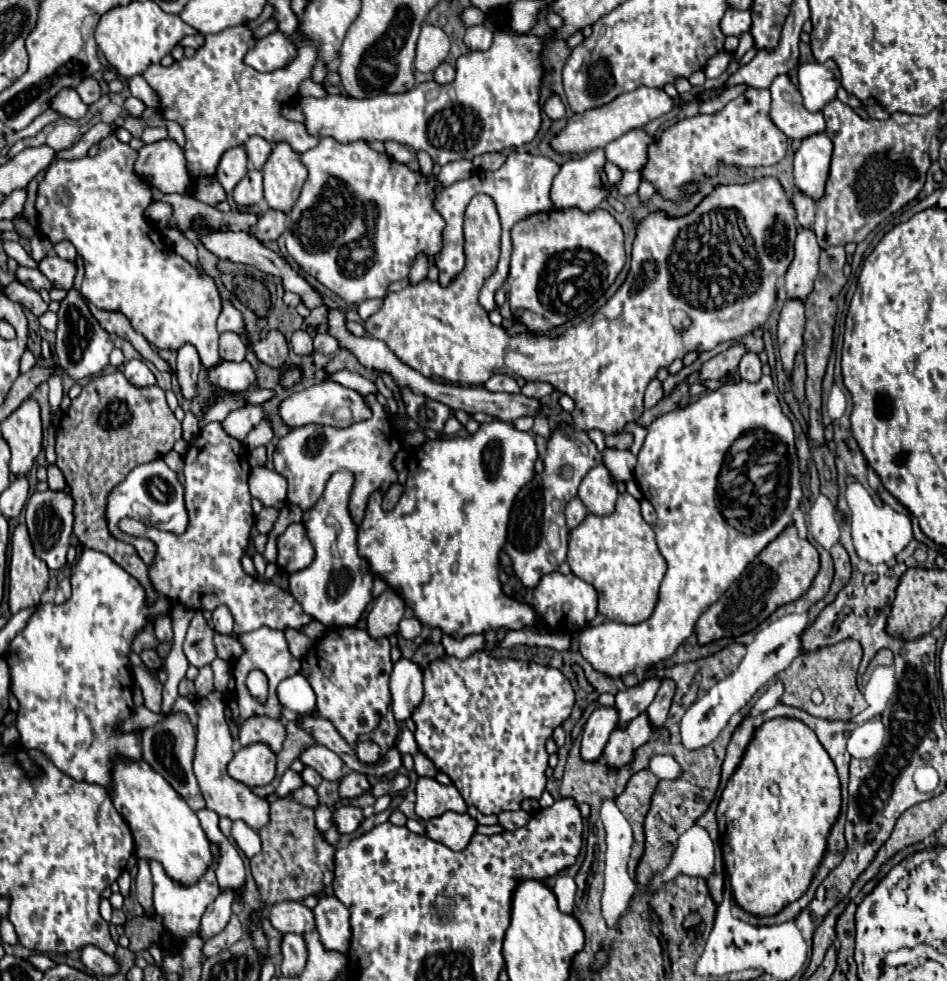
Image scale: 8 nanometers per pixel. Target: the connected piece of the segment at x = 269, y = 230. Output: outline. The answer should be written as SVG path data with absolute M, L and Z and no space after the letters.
M266 210L264 216L258 218L258 222L250 228L250 234L260 240L260 242L268 242L268 240L276 240L284 228L286 228L286 214L284 212L272 212Z

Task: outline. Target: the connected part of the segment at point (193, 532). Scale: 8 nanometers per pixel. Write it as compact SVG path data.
M220 422L206 424L200 430L200 434L196 438L192 438L188 452L184 456L184 472L182 474L184 474L186 504L192 504L190 524L188 524L186 532L180 536L178 534L162 534L162 530L146 526L146 524L132 520L132 518L120 520L120 528L126 534L148 538L154 542L156 556L154 556L154 562L148 570L148 578L150 578L152 586L156 588L156 592L168 596L172 602L186 604L188 608L200 610L200 612L204 612L204 610L214 612L222 604L228 606L228 610L234 616L234 632L238 636L244 632L256 630L260 626L270 626L270 628L280 628L280 630L284 630L286 626L292 626L292 628L300 630L304 624L308 624L308 620L312 620L300 608L300 604L288 592L280 590L272 582L260 582L260 580L254 580L252 576L248 576L240 564L240 560L246 552L248 540L250 540L252 524L255 523L255 514L251 506L252 497L248 488L250 471L251 466L248 464L246 448L236 438L226 434Z

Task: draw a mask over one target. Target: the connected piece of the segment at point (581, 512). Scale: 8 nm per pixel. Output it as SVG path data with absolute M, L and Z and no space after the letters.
M578 498L570 500L570 504L568 504L568 508L566 508L566 522L568 522L568 528L574 530L586 516L588 516L588 510L584 508L584 504L582 504Z

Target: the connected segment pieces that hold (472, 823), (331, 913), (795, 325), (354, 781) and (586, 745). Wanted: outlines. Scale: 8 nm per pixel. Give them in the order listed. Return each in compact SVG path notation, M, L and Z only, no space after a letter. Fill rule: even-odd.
M446 812L444 816L426 822L428 836L436 842L442 842L450 850L464 850L472 836L476 834L478 822L470 814Z
M322 896L314 908L314 916L324 950L346 954L352 938L348 908L334 896Z
M788 300L780 312L778 320L778 346L784 372L790 376L794 368L794 358L802 348L804 334L804 304L800 300Z
M348 772L338 788L340 798L358 798L368 792L368 778L358 772Z
M598 708L592 712L584 726L580 756L584 762L596 762L602 756L602 750L610 738L610 732L616 728L616 708Z

